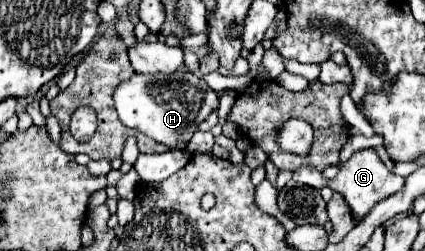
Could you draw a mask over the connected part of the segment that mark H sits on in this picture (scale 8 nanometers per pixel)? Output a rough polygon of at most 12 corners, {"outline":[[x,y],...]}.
{"outline":[[137,73],[117,87],[123,125],[185,149],[219,107],[201,77]]}

